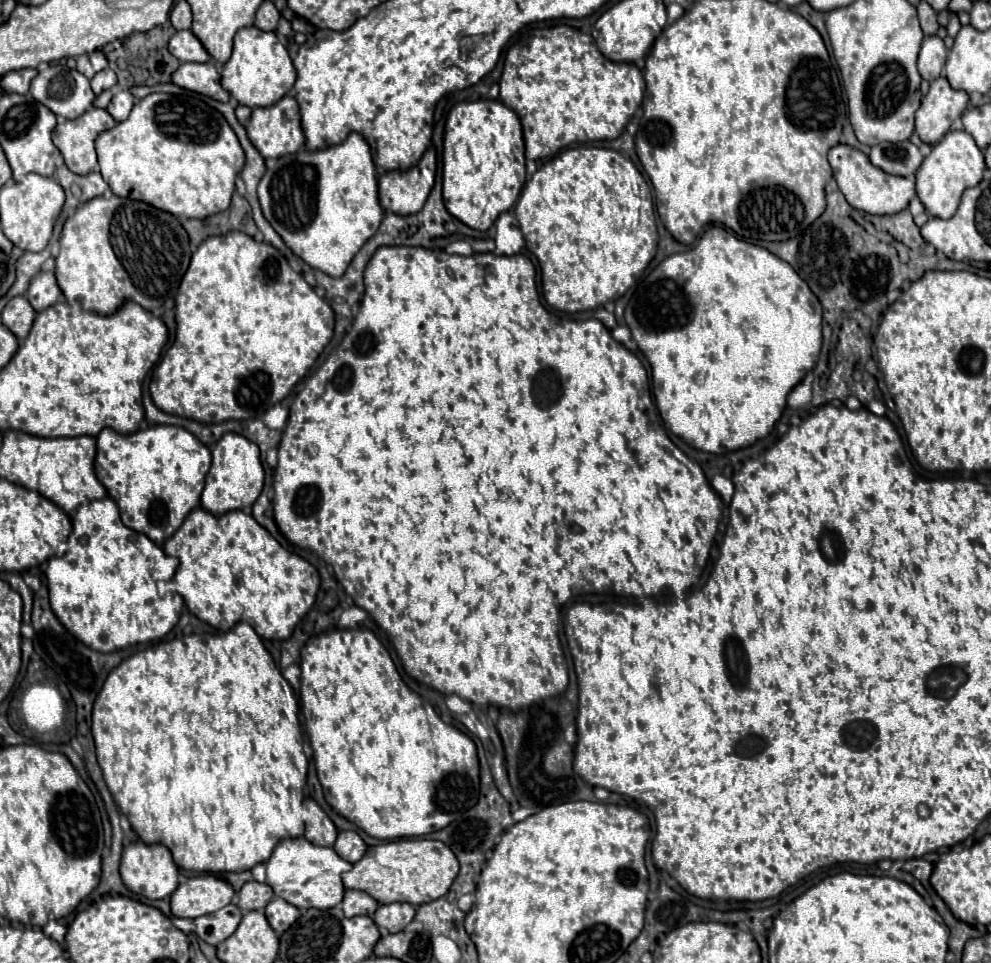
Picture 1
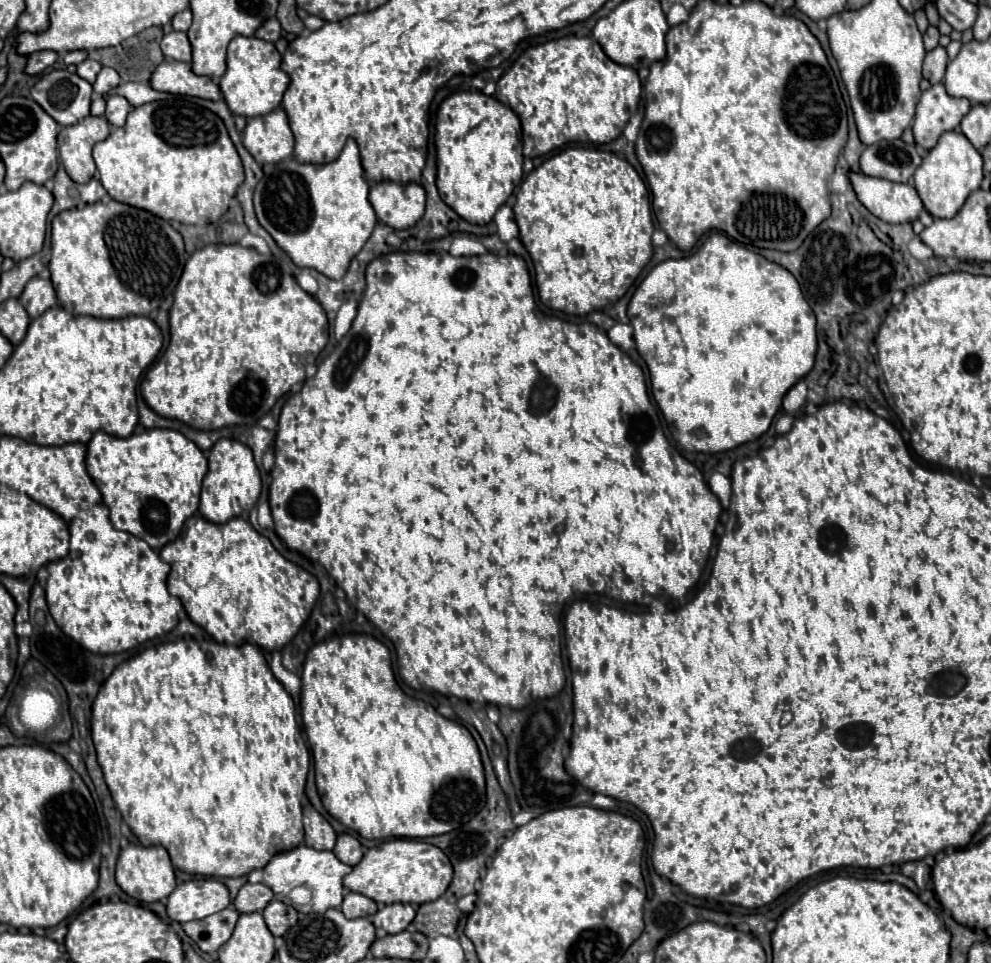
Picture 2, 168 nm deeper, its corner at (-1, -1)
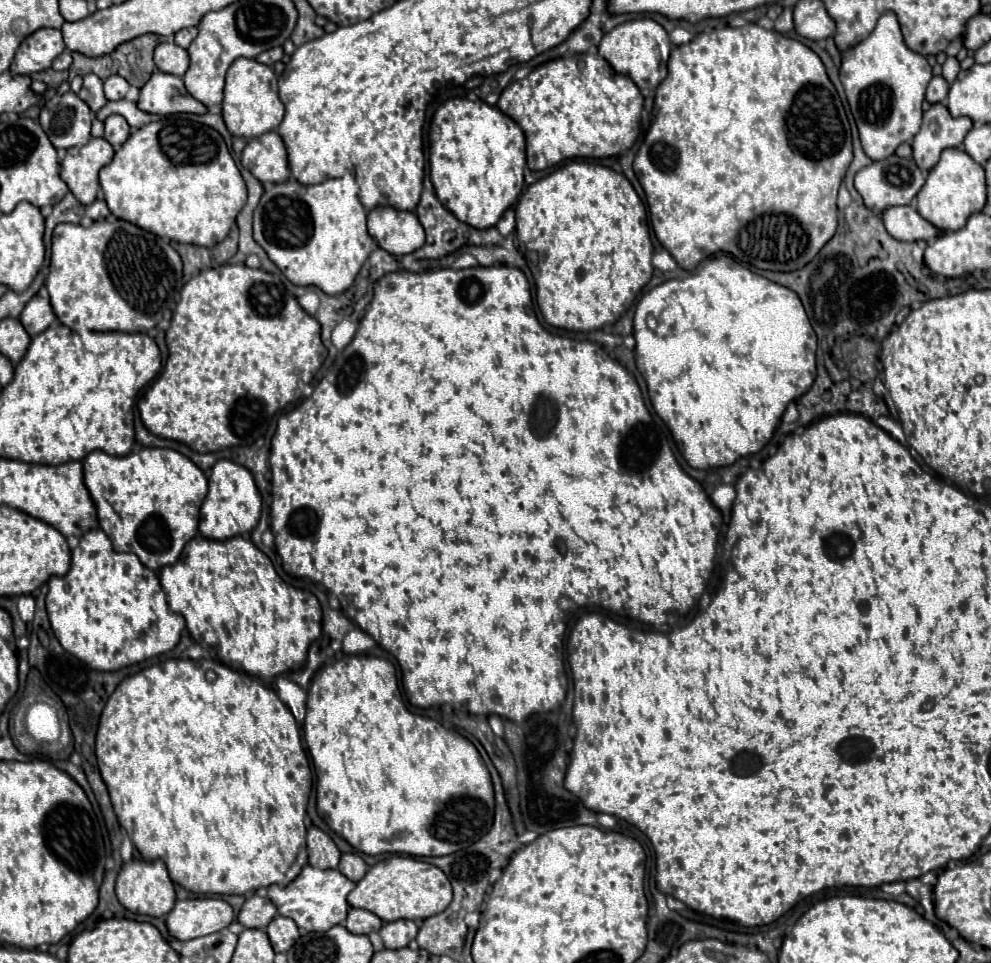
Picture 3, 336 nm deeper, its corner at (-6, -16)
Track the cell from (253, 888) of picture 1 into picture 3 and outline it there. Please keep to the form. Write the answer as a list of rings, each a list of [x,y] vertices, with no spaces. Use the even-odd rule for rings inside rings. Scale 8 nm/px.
[[[251,896],[249,900],[245,900],[237,920],[239,924],[243,924],[245,928],[259,928],[265,930],[267,924],[275,918],[277,908],[271,904],[271,900],[261,898],[261,896]]]

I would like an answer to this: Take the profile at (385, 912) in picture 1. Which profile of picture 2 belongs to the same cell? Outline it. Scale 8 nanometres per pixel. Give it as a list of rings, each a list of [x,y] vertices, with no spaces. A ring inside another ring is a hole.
[[[392,903],[382,905],[378,913],[374,915],[374,925],[382,927],[386,933],[400,933],[404,931],[416,917],[416,911],[412,905],[406,903]]]

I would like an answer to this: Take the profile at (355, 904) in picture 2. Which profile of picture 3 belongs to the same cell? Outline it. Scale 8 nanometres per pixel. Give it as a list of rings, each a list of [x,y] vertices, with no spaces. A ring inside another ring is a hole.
[[[351,908],[345,920],[345,928],[353,934],[371,934],[371,932],[379,932],[379,928],[383,926],[383,922],[367,912],[367,910],[359,910],[359,908]]]

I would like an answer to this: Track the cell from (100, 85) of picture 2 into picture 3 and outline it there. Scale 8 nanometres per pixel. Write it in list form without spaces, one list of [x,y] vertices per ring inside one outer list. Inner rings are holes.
[[[119,74],[109,76],[103,86],[105,86],[107,100],[121,100],[127,94],[127,90],[129,90],[129,82],[123,76],[119,76]]]

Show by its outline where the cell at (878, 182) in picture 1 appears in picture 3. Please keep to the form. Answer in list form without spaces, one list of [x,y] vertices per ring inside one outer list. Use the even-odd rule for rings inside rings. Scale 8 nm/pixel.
[[[895,206],[887,208],[883,214],[883,222],[887,232],[897,240],[917,242],[917,240],[935,240],[939,236],[939,230],[919,216],[919,212],[913,206]]]

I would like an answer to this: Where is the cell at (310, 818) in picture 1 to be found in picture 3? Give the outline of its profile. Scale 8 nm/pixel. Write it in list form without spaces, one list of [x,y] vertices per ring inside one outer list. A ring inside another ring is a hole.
[[[311,826],[307,832],[307,854],[309,854],[309,866],[313,868],[337,868],[341,852],[335,846],[335,842],[319,828]]]

